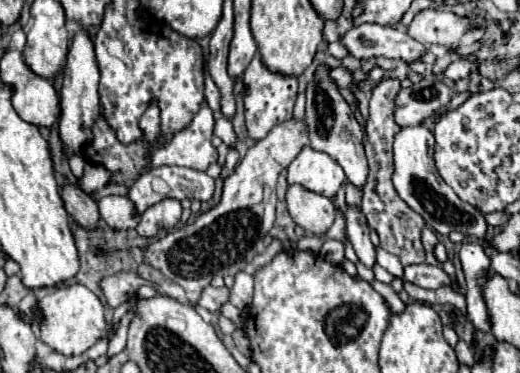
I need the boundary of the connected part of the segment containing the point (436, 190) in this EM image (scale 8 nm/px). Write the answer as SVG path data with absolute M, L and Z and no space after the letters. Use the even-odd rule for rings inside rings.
M421 125L415 127L403 127L397 137L395 137L395 173L393 173L393 185L399 193L399 197L403 197L403 201L407 201L407 205L411 209L415 209L427 225L433 227L433 231L441 233L441 235L449 235L451 231L459 231L465 237L475 237L475 239L485 239L487 233L487 221L485 215L463 203L455 191L439 177L437 169L435 169L435 161L433 161L433 133Z

